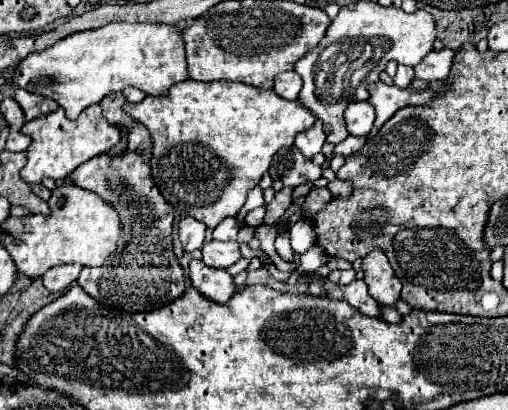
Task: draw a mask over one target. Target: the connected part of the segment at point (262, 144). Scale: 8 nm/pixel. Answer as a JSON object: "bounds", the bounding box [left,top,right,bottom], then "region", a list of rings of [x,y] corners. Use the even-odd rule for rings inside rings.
{"bounds":[123,79,315,229],"region":[[[187,79],[187,83],[173,85],[167,95],[145,97],[141,103],[125,103],[123,109],[141,121],[153,137],[151,171],[161,195],[181,213],[203,221],[209,229],[215,229],[225,217],[235,217],[247,201],[253,187],[259,185],[267,173],[273,155],[281,147],[291,147],[295,135],[307,131],[315,123],[315,115],[301,105],[299,99],[285,101],[273,89],[257,91],[245,83],[211,81],[201,83]]]}

